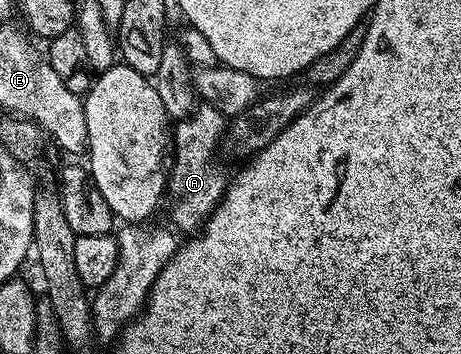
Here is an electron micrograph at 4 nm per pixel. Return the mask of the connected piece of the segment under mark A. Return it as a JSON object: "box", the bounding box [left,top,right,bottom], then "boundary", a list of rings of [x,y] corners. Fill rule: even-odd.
{"box":[168,104,228,236],"boundary":[[[198,104],[191,114],[179,121],[172,130],[172,165],[168,170],[168,200],[170,218],[175,231],[190,236],[201,231],[211,212],[218,207],[228,185],[214,153],[219,153],[228,129],[227,115],[209,104]]]}

